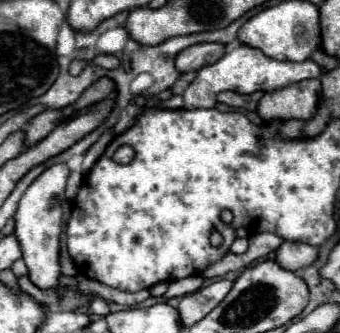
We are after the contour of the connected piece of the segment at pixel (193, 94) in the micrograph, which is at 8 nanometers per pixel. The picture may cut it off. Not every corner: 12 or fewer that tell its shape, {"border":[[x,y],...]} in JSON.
{"border":[[240,45],[202,67],[184,107],[214,107],[220,91],[274,91],[320,77],[312,59],[276,61]]}

